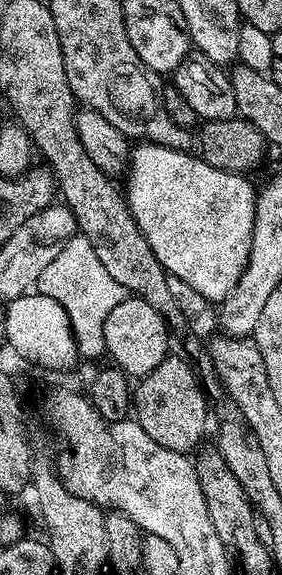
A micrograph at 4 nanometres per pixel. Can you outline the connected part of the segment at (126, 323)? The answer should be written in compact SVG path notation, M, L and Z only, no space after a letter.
M140 298L123 299L108 315L103 327L108 359L130 378L151 374L159 362L170 355L169 337L171 331L165 318L161 317L148 302Z

